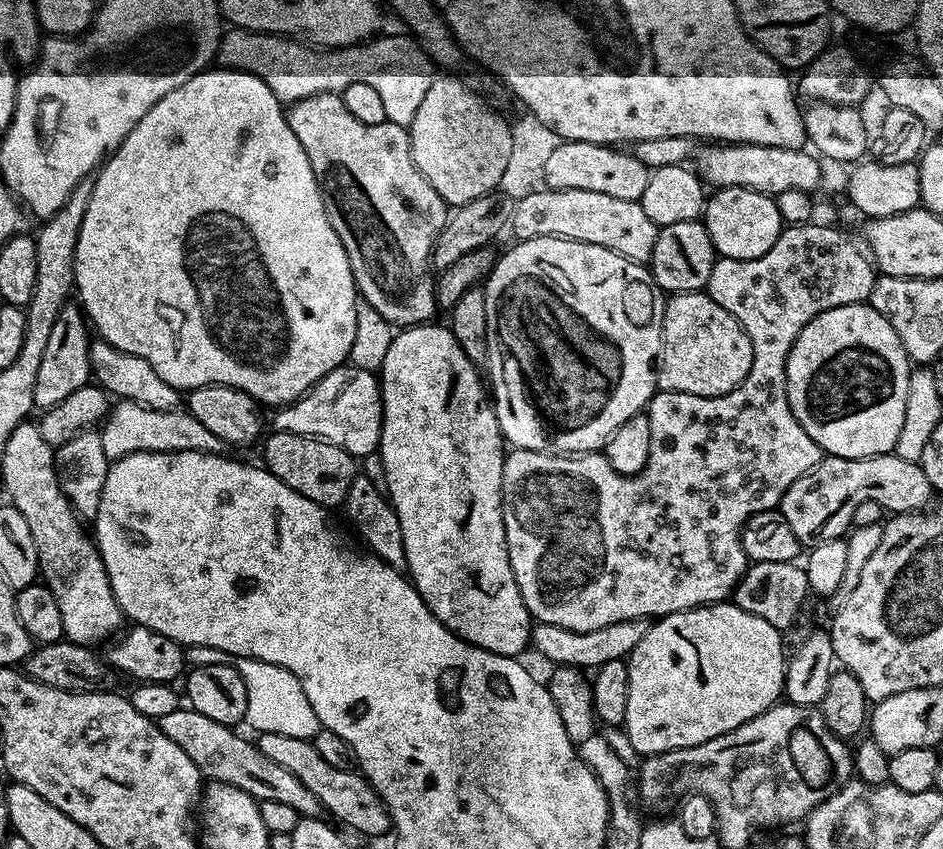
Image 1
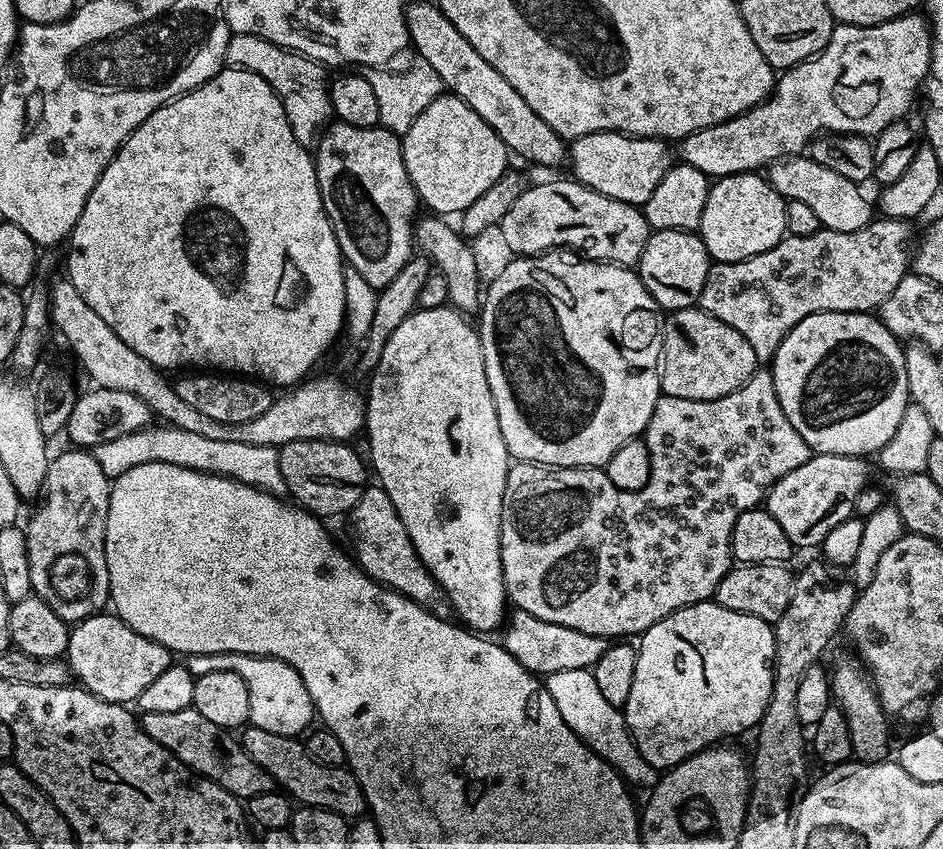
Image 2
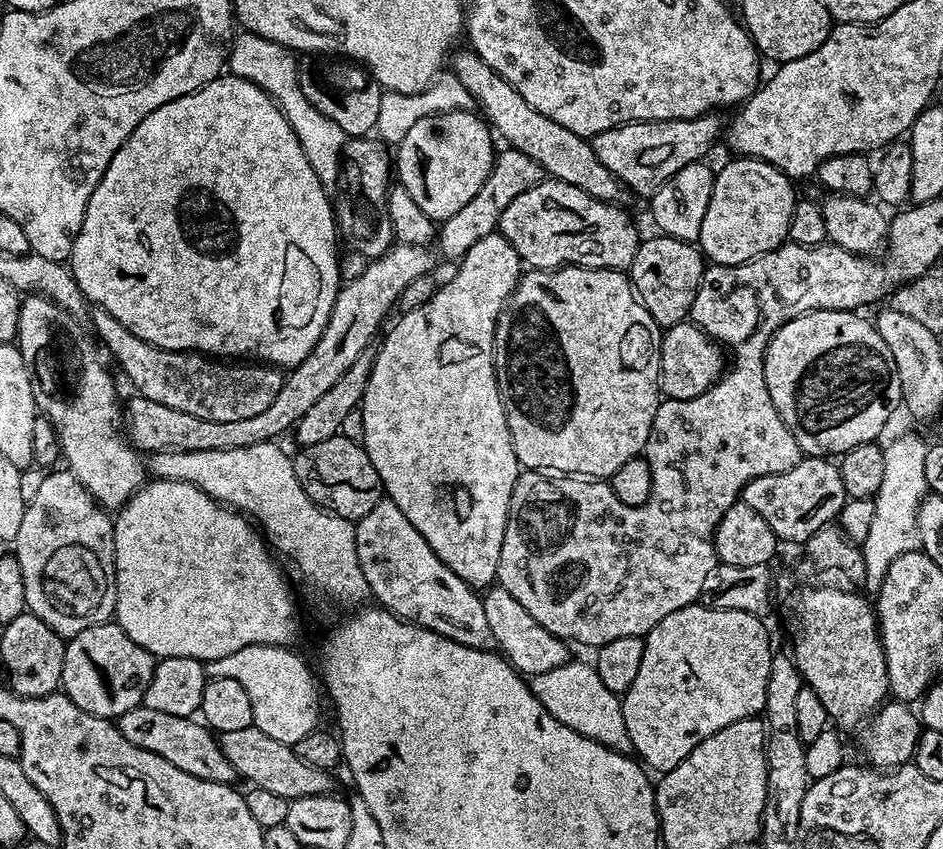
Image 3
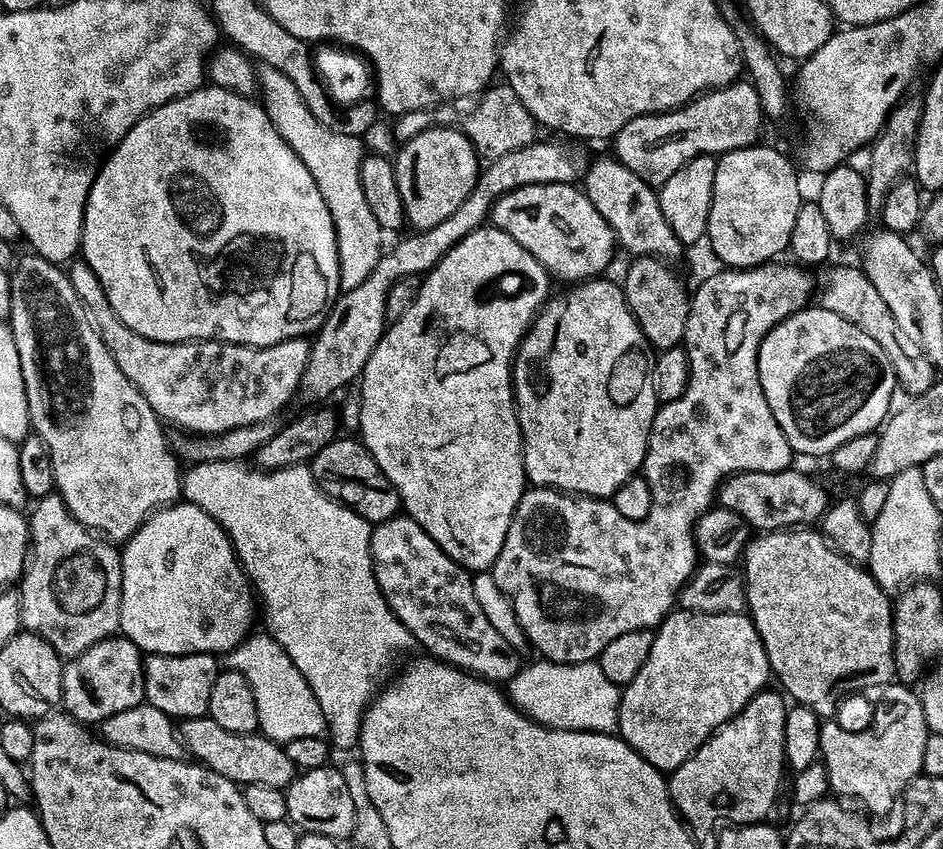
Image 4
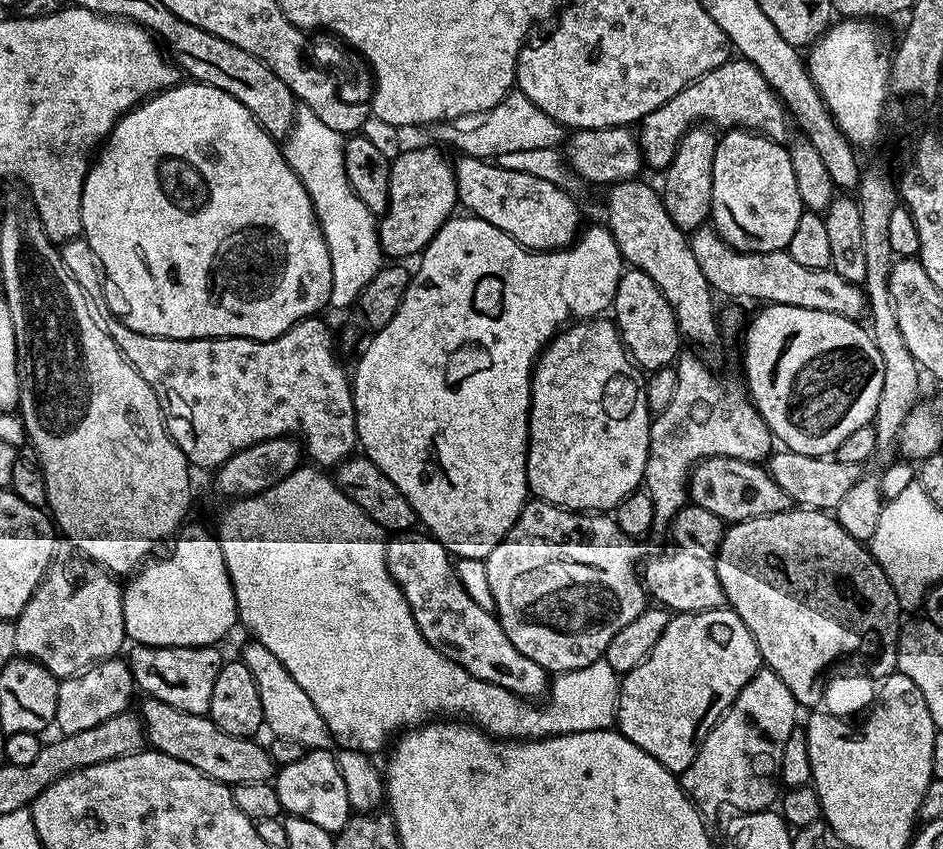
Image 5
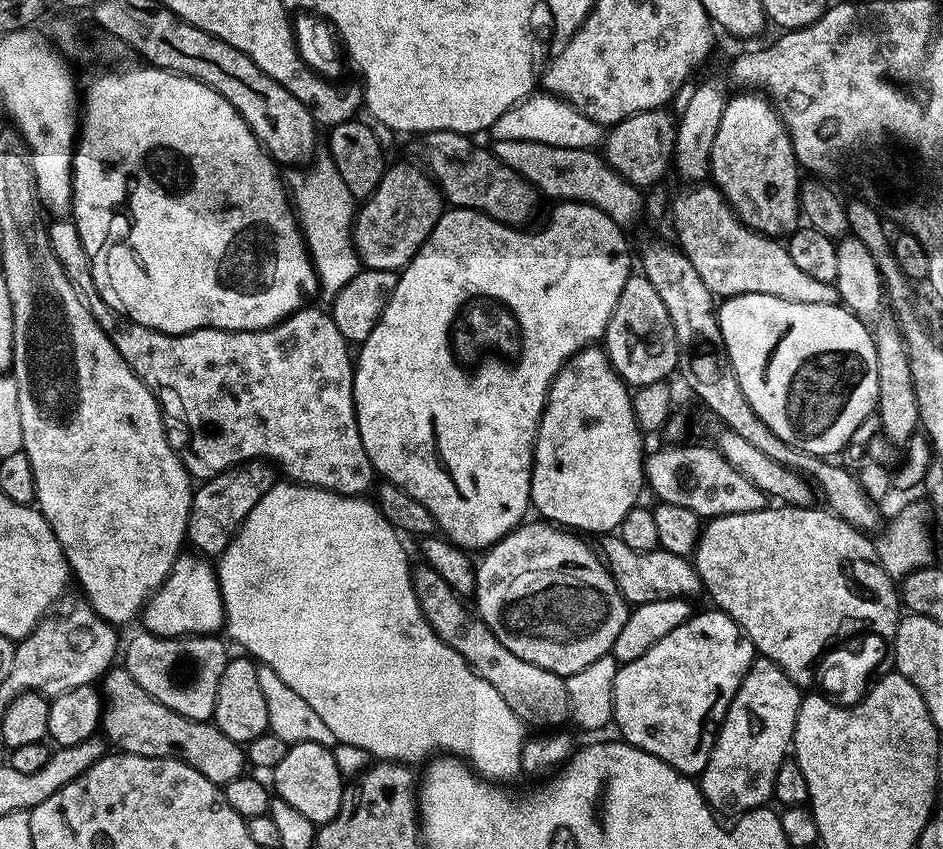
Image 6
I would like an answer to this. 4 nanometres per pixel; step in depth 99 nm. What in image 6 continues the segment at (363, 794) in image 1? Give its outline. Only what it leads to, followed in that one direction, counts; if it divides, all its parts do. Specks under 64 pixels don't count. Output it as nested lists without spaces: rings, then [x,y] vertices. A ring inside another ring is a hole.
[[[123,666],[109,668],[102,677],[103,684],[102,735],[109,745],[117,744],[120,747],[117,749],[121,753],[129,756],[158,758],[159,760],[183,760],[185,764],[198,770],[198,774],[210,778],[210,782],[221,786],[234,782],[234,778],[245,775],[245,749],[238,742],[226,738],[226,734],[222,734],[222,730],[218,730],[215,723],[206,720],[191,720],[170,710],[170,706],[162,706],[162,702],[158,702],[153,696],[146,694],[146,690],[142,690],[142,686],[138,686],[138,682],[134,682],[128,669]]]

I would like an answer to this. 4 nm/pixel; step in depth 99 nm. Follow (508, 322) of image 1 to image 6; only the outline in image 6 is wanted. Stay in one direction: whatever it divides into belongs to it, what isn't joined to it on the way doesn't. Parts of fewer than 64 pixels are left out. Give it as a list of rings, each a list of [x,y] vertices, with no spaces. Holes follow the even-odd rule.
[[[589,346],[583,348],[580,352],[574,353],[562,366],[562,370],[558,370],[558,374],[552,379],[552,385],[548,387],[548,401],[544,403],[544,413],[536,431],[536,449],[532,455],[532,498],[530,504],[534,512],[540,515],[537,517],[565,530],[575,530],[580,534],[588,534],[584,532],[615,533],[620,527],[622,518],[626,518],[626,514],[630,514],[630,510],[637,507],[639,500],[636,499],[640,496],[640,487],[643,489],[646,484],[644,479],[646,447],[644,448],[643,439],[645,440],[645,437],[642,435],[639,426],[636,425],[636,419],[634,418],[632,392],[629,385],[625,384],[618,373],[614,371],[612,363],[608,360],[608,354],[603,347]]]

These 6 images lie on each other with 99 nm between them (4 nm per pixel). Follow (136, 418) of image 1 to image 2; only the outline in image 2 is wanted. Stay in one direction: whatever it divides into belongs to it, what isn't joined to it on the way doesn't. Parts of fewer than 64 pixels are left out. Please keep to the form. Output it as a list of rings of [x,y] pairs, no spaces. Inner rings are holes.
[[[171,426],[156,427],[139,428],[137,432],[116,438],[114,442],[99,444],[94,449],[98,466],[102,466],[110,478],[115,478],[146,462],[170,462],[174,466],[186,466],[215,476],[229,476],[232,480],[249,484],[262,492],[280,494],[285,491],[277,449],[270,446],[246,446],[246,442],[218,442],[214,438],[205,438],[203,434],[190,434],[190,430]]]

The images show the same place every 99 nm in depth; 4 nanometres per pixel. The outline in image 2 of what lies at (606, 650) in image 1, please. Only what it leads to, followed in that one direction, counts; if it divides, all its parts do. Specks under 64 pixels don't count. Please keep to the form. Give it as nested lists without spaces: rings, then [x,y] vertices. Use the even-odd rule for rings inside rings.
[[[513,607],[503,625],[502,643],[527,672],[546,678],[558,670],[591,669],[606,654],[609,641],[603,636],[582,634],[582,630],[570,630],[570,626],[558,626],[558,622],[542,622],[526,610]]]

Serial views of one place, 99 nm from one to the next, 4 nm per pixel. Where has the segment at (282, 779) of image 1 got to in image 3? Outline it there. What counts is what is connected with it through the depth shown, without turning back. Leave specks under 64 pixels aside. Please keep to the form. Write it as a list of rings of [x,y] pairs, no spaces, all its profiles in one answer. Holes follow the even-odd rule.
[[[141,706],[126,710],[126,714],[118,717],[118,727],[126,742],[134,742],[134,746],[150,750],[150,754],[158,754],[158,758],[166,758],[166,762],[178,766],[178,770],[186,770],[186,774],[194,774],[194,778],[219,784],[237,783],[237,772],[230,764],[230,758],[222,754],[219,739],[199,719],[165,714],[163,710],[150,710]]]

